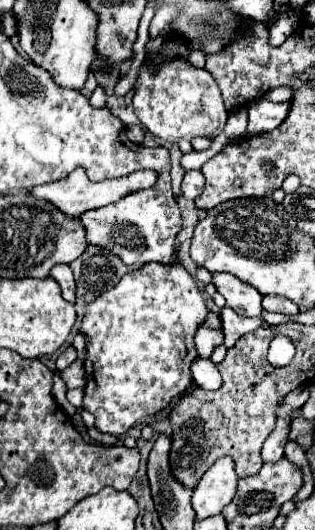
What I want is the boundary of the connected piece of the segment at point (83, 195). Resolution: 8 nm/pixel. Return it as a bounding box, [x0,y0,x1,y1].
[31,169,157,217]

